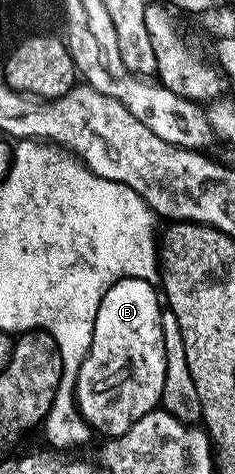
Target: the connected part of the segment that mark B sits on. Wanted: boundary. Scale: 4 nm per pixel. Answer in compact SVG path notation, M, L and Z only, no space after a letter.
M123 278L113 284L98 304L94 336L86 360L76 377L76 403L89 427L108 438L122 436L142 416L160 406L162 384L166 380L166 348L162 336L160 311L162 298L152 282L141 278Z

